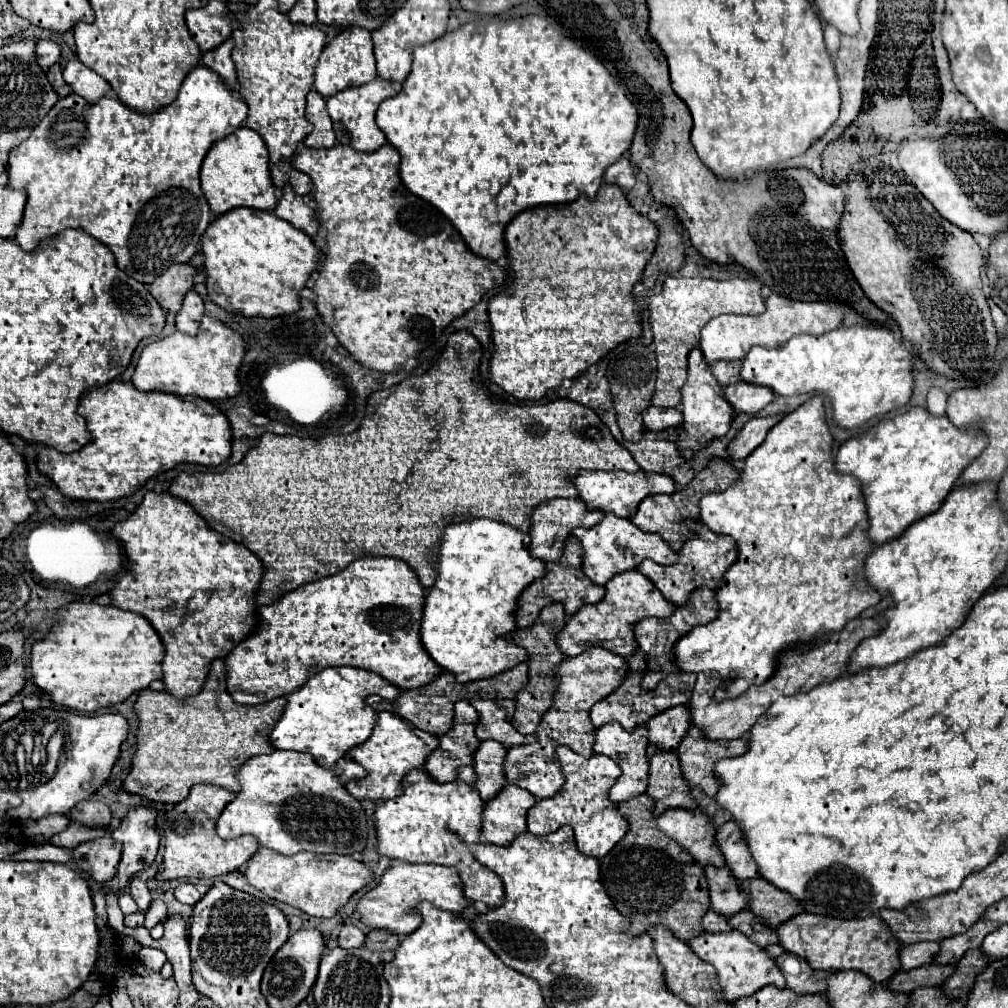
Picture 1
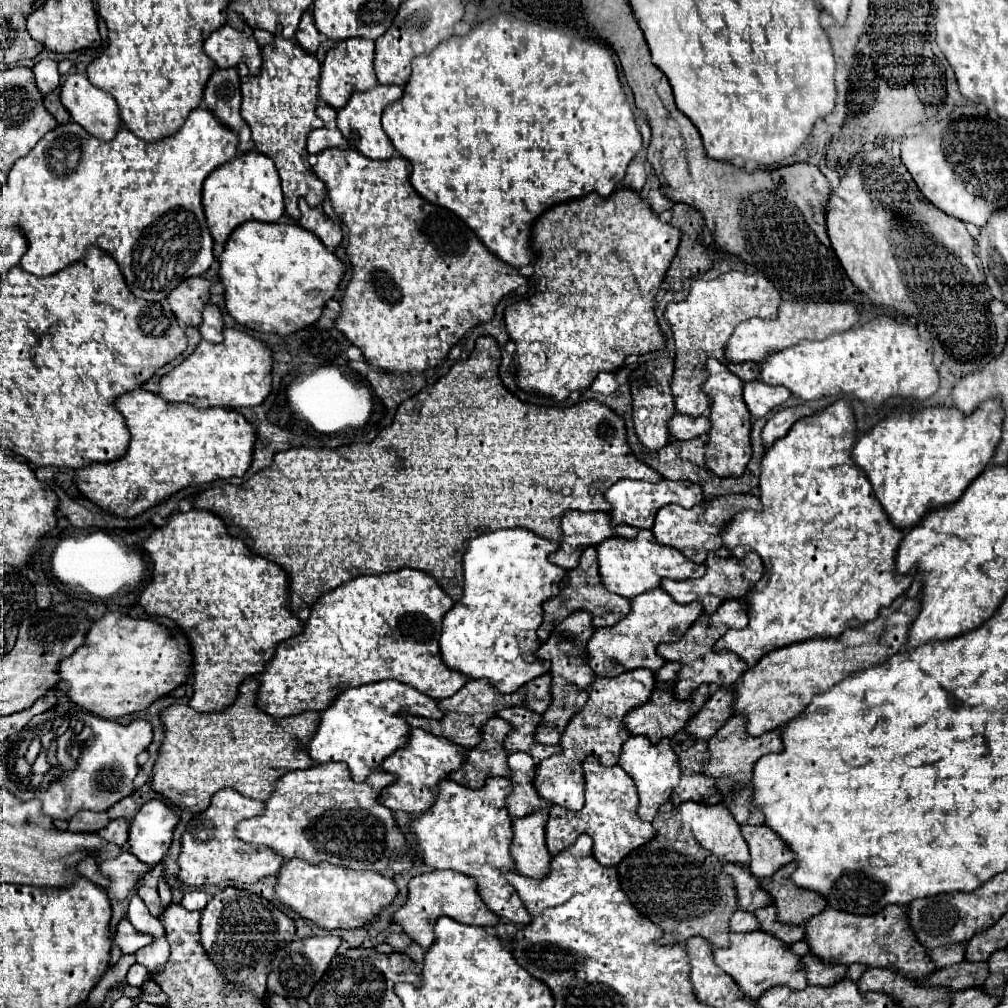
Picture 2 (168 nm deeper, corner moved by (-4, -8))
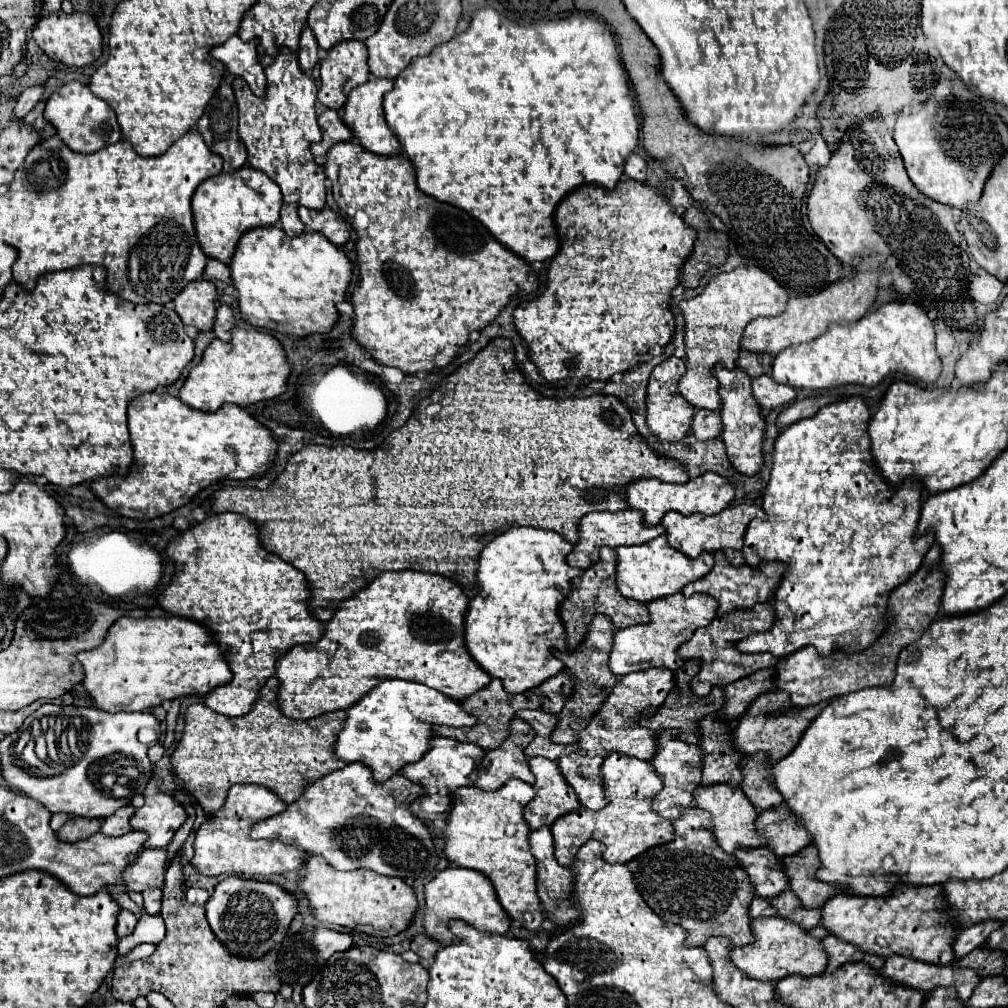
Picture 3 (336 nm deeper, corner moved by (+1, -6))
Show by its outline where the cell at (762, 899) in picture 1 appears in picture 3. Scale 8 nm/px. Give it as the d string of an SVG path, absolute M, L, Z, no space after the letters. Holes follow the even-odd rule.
M807 845L799 853L783 859L783 869L791 881L791 891L801 899L801 905L807 909L823 907L827 899L839 893L839 887L815 879L815 871L819 867L817 847Z

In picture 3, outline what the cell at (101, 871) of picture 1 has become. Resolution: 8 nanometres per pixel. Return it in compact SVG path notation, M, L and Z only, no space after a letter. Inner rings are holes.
M145 849L125 871L125 885L139 893L145 891L145 887L165 887L167 859L169 855L165 849Z

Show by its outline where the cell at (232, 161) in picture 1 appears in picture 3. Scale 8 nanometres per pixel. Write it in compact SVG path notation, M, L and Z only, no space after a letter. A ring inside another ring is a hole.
M241 167L233 173L221 173L203 181L191 199L195 233L203 253L229 265L235 247L245 231L269 227L279 221L281 199L281 189L263 171L257 171L253 167Z

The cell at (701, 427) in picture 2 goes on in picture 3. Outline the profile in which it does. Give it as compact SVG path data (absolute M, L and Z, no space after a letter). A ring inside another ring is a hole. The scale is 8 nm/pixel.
M699 409L693 417L693 425L691 425L693 435L697 435L697 439L713 439L721 435L721 415L717 415L717 411L709 411L709 409Z

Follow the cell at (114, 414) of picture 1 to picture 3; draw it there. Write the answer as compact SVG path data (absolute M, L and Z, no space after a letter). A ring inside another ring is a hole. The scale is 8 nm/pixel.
M165 391L143 393L141 397L129 403L129 435L135 451L133 471L127 477L103 477L91 483L93 493L113 511L123 517L149 521L161 515L167 515L183 505L187 505L201 489L217 483L221 479L237 479L245 481L251 477L263 477L275 461L277 455L277 441L273 433L261 425L255 417L251 417L239 405L223 405L215 413L205 413L191 409L189 405L181 403L177 397Z

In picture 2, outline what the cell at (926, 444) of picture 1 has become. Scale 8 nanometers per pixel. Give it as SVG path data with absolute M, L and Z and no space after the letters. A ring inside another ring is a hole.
M998 401L982 403L972 415L962 415L956 407L896 409L854 445L852 461L868 475L892 525L904 531L930 511L962 497L964 489L992 461L1002 435L1002 419Z

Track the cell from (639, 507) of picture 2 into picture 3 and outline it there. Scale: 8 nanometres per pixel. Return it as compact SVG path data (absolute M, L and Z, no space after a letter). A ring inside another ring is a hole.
M705 473L701 477L691 479L689 483L681 483L681 485L665 483L659 479L641 479L641 481L635 481L627 487L625 499L627 499L629 507L645 513L647 525L657 525L657 523L661 523L661 519L667 511L679 511L683 515L693 515L693 513L715 515L733 503L735 487L725 477L721 477L717 473Z

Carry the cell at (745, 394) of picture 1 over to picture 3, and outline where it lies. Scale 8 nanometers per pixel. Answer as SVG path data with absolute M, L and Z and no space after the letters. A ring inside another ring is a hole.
M761 375L761 377L753 379L753 395L759 401L759 405L765 411L769 411L769 409L795 401L797 391L793 391L793 387L785 387L781 383L773 383L773 379L769 379L769 375Z

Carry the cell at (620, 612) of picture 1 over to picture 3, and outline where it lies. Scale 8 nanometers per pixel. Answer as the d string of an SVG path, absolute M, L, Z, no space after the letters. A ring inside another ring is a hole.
M677 593L663 599L655 599L647 603L647 607L649 607L651 623L619 629L615 635L615 643L609 655L609 667L619 677L649 667L669 667L673 671L679 669L685 663L685 659L677 653L677 649L691 639L695 629L707 627L715 619L717 599L703 593L693 597L683 597L681 593Z

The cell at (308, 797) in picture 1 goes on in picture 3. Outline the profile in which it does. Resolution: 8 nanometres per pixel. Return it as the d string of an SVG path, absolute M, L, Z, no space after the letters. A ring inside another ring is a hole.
M349 763L307 787L299 801L287 805L285 813L259 821L251 829L251 837L297 845L325 857L339 871L363 867L401 879L429 879L439 865L439 851L425 821L409 809L417 797L425 797L425 789L407 777L393 775L377 783L369 767Z

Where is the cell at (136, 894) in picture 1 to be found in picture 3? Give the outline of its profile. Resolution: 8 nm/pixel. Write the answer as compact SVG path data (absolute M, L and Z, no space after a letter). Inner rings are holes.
M145 889L143 899L145 899L145 913L149 915L159 915L161 911L161 889Z

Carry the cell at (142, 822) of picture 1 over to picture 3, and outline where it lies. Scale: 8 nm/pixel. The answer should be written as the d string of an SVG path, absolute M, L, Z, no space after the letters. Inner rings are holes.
M157 793L145 797L145 805L131 817L131 827L149 833L147 849L163 849L173 839L175 831L185 823L187 811L171 795Z

